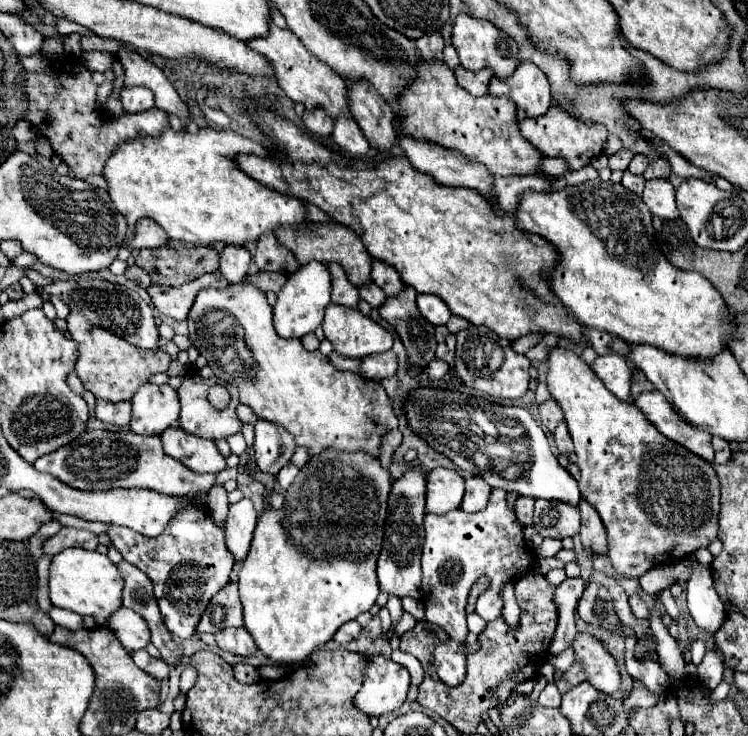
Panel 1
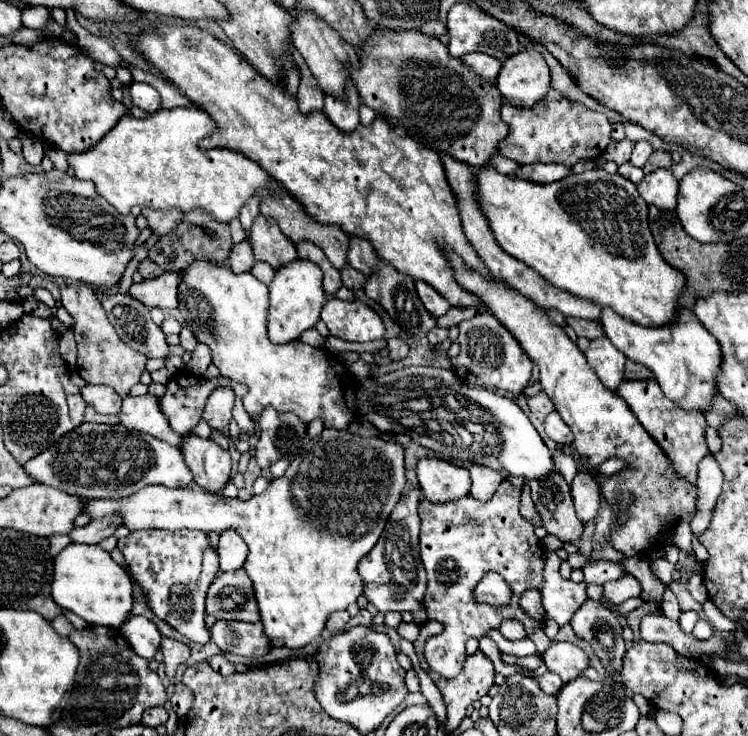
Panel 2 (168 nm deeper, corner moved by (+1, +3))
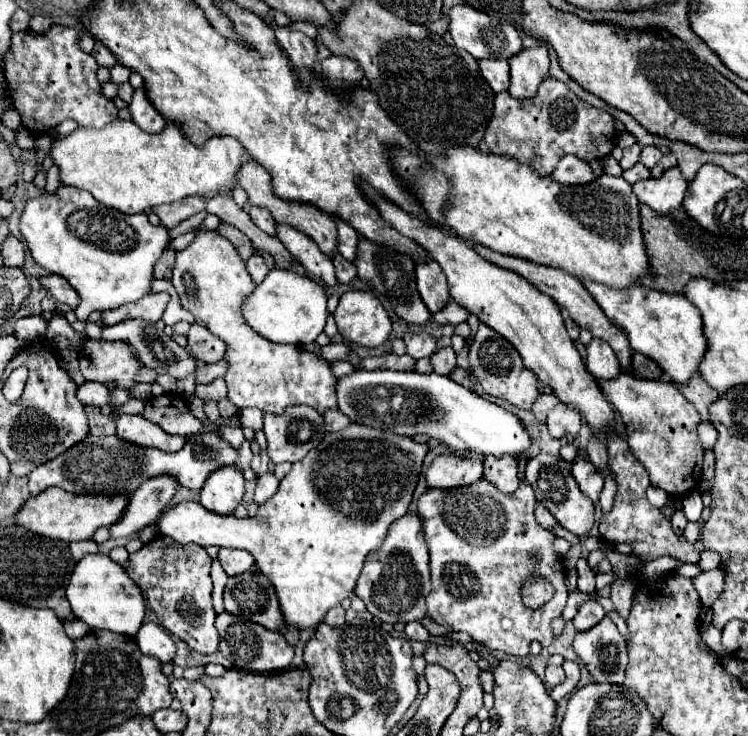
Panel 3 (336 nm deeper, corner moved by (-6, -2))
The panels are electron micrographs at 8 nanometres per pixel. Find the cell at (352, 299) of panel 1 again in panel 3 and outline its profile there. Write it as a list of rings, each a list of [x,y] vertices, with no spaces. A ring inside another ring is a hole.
[[[275,224],[275,236],[303,264],[303,268],[309,274],[319,278],[321,284],[327,284],[327,286],[337,284],[335,268],[333,268],[331,260],[319,250],[319,246],[315,246],[315,242],[311,242],[311,238],[307,238],[303,232],[299,232],[291,226],[283,226],[283,224]]]

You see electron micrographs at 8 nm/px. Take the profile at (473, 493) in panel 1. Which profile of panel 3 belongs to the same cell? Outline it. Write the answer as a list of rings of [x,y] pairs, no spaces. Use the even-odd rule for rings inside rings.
[[[485,458],[485,478],[495,482],[497,488],[505,494],[511,494],[519,488],[521,480],[519,480],[519,468],[517,468],[517,460],[515,458]]]

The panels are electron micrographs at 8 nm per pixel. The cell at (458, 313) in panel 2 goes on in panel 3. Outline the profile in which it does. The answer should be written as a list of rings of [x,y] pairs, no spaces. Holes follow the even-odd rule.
[[[449,300],[439,312],[433,314],[439,324],[461,324],[467,320],[467,312],[461,310],[453,300]]]

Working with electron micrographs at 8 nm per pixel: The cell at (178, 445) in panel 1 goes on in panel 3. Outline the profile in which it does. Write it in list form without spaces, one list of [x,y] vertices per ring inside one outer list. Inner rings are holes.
[[[225,466],[215,470],[207,478],[201,490],[201,504],[215,514],[227,516],[233,514],[241,504],[243,492],[245,492],[245,478],[241,470],[235,466]]]

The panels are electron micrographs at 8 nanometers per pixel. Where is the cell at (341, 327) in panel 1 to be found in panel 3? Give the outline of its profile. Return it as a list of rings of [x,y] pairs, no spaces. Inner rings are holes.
[[[349,290],[341,296],[335,310],[339,334],[347,342],[361,346],[379,346],[391,334],[391,318],[383,304],[365,290]]]

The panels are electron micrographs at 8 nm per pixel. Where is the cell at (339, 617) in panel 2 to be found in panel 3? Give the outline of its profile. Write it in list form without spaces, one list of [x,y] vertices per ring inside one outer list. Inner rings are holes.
[[[339,604],[339,606],[333,606],[329,612],[327,612],[327,618],[323,618],[323,622],[325,624],[331,624],[331,626],[343,626],[345,624],[345,610],[343,610],[343,606]]]

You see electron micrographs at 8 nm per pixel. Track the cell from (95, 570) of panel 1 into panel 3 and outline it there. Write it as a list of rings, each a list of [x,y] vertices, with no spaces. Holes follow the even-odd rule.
[[[87,554],[77,566],[67,586],[67,600],[73,614],[91,628],[111,630],[117,634],[135,636],[145,616],[145,598],[139,586],[127,576],[125,568],[105,554]]]

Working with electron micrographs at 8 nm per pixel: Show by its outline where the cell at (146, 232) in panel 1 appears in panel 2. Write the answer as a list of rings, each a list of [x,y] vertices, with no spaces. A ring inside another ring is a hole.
[[[142,209],[142,215],[148,219],[148,227],[156,237],[164,237],[176,229],[176,225],[182,221],[182,213],[176,209],[170,211],[152,211],[152,209]]]

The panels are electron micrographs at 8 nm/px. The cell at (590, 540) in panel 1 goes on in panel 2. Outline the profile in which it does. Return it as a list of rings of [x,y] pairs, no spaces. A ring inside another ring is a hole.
[[[578,473],[570,489],[576,505],[576,515],[580,517],[580,521],[588,523],[590,519],[596,519],[600,509],[600,491],[594,477],[588,473]]]

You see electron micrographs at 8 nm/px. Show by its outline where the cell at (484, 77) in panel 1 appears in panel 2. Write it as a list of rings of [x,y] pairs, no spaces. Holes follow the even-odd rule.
[[[468,53],[462,57],[462,63],[472,69],[474,73],[478,73],[478,77],[482,77],[484,81],[488,83],[496,83],[496,77],[498,77],[498,71],[500,71],[500,61],[490,57],[490,55],[484,55],[484,53]]]

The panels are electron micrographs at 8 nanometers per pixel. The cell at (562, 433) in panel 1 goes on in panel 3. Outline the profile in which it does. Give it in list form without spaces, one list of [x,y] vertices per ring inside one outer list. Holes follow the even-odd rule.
[[[561,402],[553,410],[549,410],[545,424],[547,424],[551,436],[573,440],[579,434],[581,418],[579,418],[579,412],[573,406],[567,406],[567,404]]]

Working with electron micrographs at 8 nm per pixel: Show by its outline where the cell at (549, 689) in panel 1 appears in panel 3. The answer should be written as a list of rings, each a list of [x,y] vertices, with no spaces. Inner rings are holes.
[[[547,666],[545,676],[547,676],[547,682],[551,686],[555,686],[555,684],[559,684],[559,682],[565,680],[565,674],[563,674],[563,668],[561,666]]]

